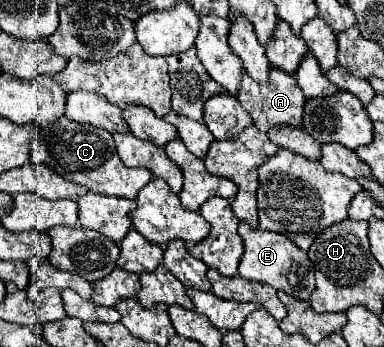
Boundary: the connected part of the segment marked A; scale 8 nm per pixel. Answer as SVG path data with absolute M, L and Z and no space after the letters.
M270 69L270 83L256 83L246 71L240 83L240 91L238 91L238 101L242 103L242 107L252 115L254 125L266 133L268 129L274 129L276 125L292 125L302 129L302 115L304 115L304 103L306 97L300 91L298 83L294 77L290 77L288 73L280 71L280 69Z

